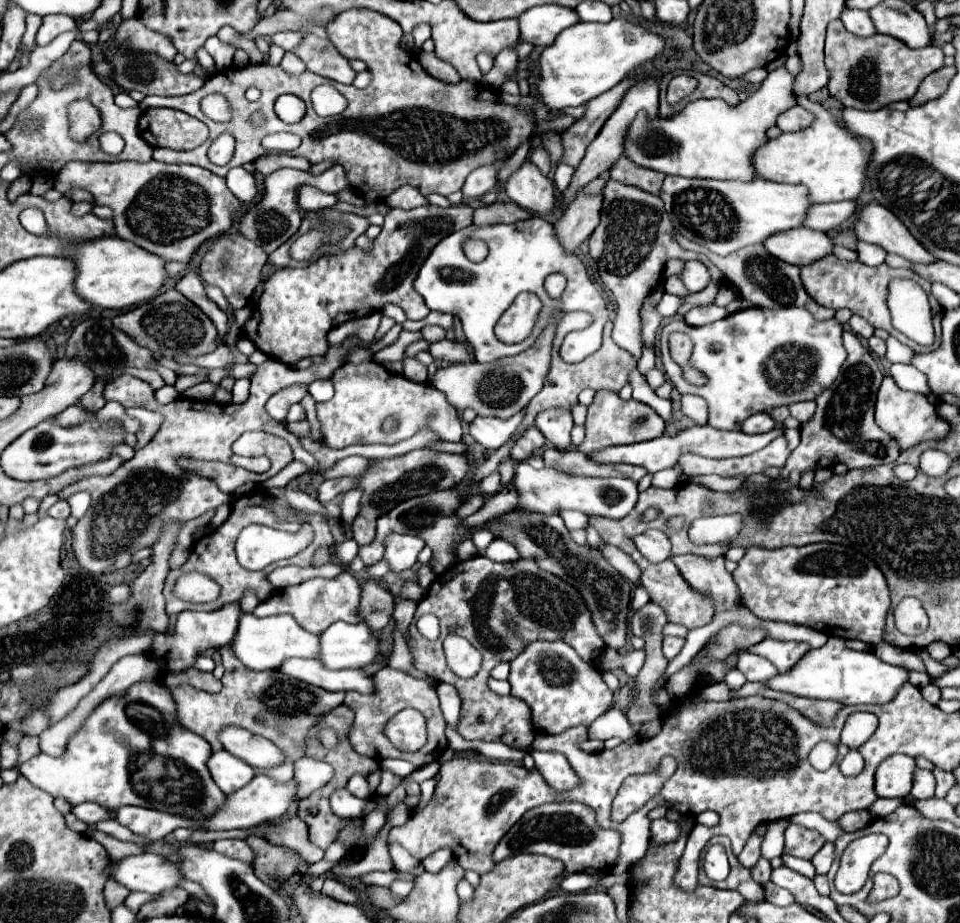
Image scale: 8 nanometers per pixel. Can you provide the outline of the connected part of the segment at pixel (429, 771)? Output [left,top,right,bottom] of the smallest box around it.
[409,763,439,783]

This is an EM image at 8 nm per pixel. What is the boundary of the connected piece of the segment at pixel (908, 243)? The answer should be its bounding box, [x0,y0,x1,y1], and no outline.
[853,201,935,263]

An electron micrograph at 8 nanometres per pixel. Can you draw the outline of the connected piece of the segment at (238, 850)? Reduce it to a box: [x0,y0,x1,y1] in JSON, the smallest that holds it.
[213,839,253,863]

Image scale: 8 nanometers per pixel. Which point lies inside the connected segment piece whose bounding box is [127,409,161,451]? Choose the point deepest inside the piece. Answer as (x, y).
(149, 421)

